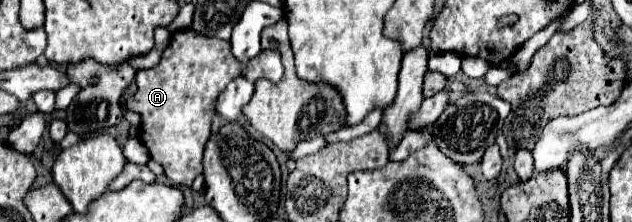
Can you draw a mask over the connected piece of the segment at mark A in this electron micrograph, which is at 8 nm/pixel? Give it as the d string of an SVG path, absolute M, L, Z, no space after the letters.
M185 29L171 35L159 65L137 71L137 93L127 95L125 101L131 111L143 117L139 137L173 185L191 185L203 173L203 151L209 141L209 125L217 115L217 97L237 77L245 77L251 83L257 79L279 83L283 79L281 55L275 49L267 49L249 63L241 63L231 53L229 41Z

